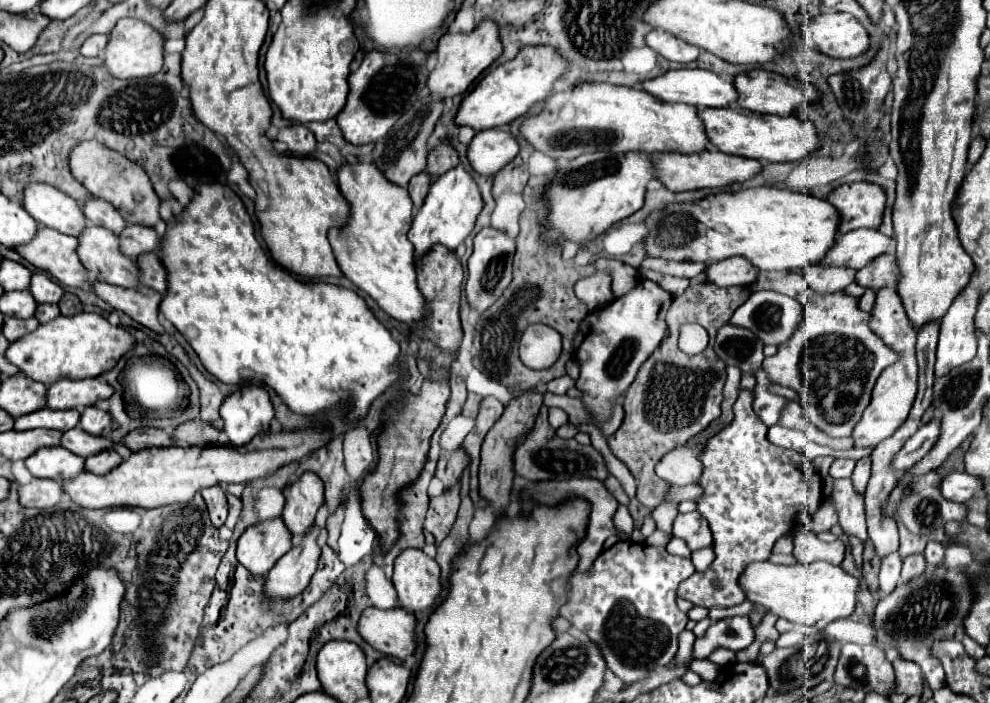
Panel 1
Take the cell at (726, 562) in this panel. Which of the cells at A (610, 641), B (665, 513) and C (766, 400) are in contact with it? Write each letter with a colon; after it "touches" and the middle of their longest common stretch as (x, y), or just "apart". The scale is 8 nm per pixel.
A: touches (681, 582)
B: apart
C: touches (754, 410)

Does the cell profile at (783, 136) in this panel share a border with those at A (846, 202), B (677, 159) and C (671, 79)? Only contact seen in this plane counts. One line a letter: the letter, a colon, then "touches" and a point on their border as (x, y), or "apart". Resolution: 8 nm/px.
A: apart
B: touches (737, 155)
C: touches (719, 107)

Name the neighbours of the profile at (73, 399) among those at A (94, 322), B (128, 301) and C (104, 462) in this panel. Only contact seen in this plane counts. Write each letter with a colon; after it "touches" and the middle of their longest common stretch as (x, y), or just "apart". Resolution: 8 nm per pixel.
A: touches (73, 379)
B: apart
C: apart

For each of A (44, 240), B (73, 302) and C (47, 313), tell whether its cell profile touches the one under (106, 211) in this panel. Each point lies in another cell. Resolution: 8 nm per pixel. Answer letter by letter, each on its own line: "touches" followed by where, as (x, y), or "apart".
A: apart
B: apart
C: apart

